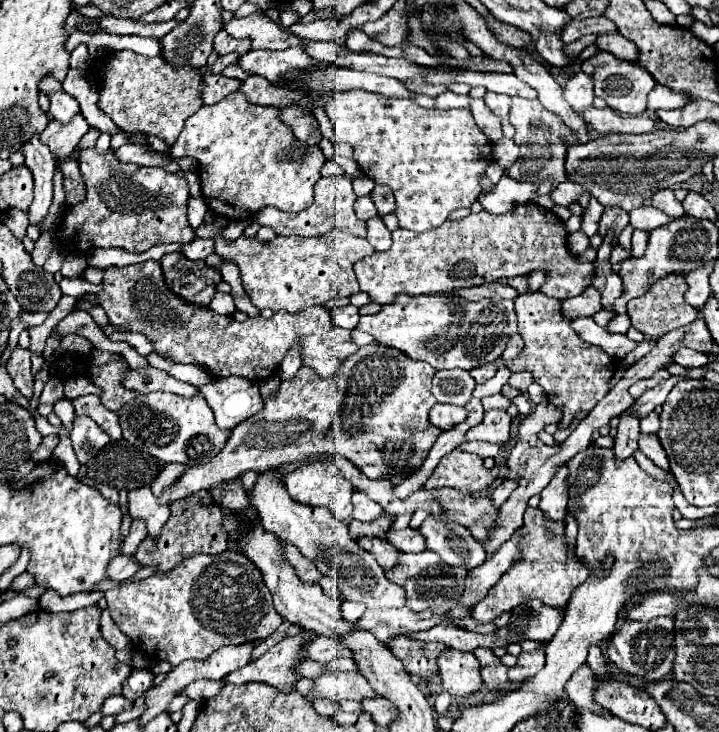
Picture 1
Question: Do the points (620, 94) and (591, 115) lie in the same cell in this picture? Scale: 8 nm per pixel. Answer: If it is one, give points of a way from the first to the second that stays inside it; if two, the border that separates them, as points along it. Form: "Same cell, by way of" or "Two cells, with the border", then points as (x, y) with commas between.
Two cells, with the border (606, 106), (610, 107), (611, 109), (614, 109), (616, 112), (619, 112), (624, 116), (637, 116), (645, 114)

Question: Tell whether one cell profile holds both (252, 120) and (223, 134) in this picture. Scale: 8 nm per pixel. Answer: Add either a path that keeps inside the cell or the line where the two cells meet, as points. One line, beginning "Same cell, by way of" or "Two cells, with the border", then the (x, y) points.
Same cell, by way of (226, 128)

